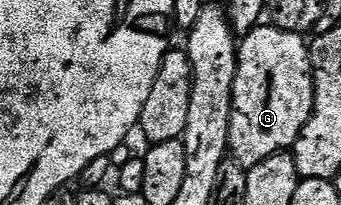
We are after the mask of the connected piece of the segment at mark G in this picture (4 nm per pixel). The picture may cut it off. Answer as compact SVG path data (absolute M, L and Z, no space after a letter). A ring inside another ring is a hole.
M259 24L241 39L238 67L232 92L229 153L233 161L247 168L268 160L268 156L289 151L314 111L314 69L310 63L310 46L301 34L293 34L273 24Z

